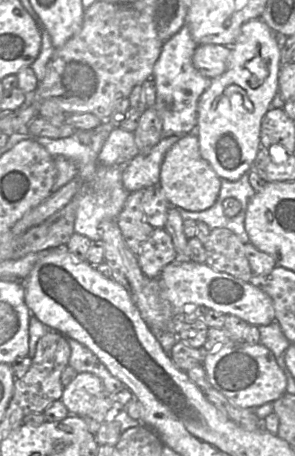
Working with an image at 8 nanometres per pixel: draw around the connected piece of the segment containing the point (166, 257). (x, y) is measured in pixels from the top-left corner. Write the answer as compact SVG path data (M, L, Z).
M154 228L136 257L143 274L156 279L165 266L176 261L178 255L169 233L164 228Z

